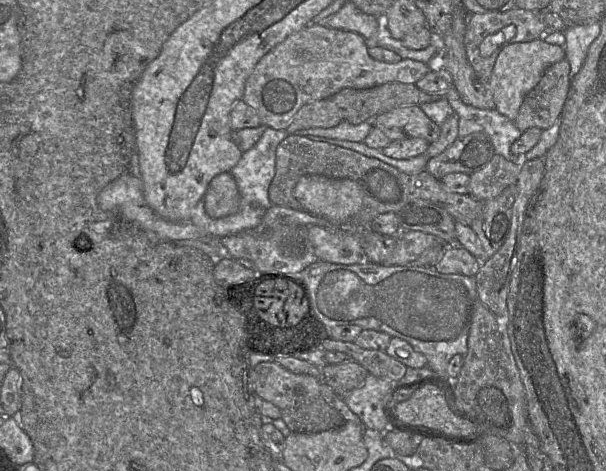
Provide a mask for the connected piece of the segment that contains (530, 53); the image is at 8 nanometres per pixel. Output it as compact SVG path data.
M541 39L506 46L501 50L488 79L488 87L492 91L497 111L514 122L524 98L539 83L546 69L565 58L563 47Z

